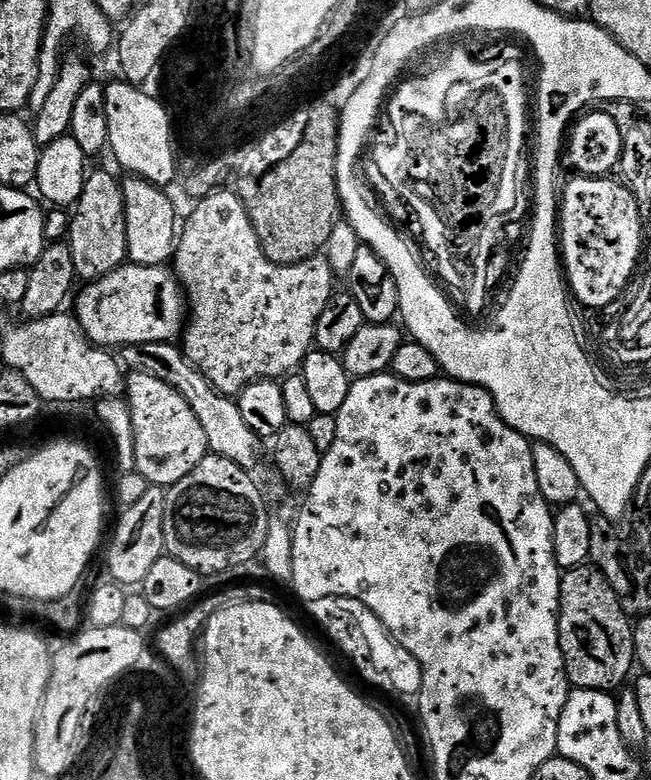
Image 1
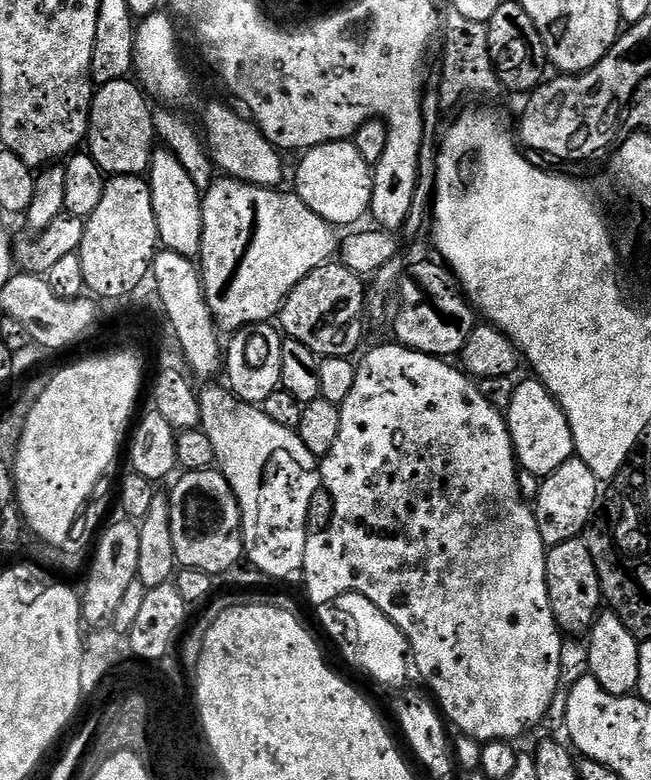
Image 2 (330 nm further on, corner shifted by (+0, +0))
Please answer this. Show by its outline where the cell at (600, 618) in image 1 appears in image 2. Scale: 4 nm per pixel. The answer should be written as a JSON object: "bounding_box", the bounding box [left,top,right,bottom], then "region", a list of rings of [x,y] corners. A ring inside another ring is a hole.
{"bounding_box":[546,539,604,638],"region":[[[587,539],[567,540],[558,546],[548,548],[546,578],[550,606],[554,610],[554,618],[561,629],[572,638],[580,638],[591,632],[597,616],[602,611],[604,595],[598,578],[598,570],[594,566],[594,558],[588,549]]]}

